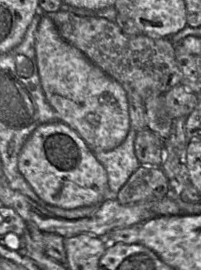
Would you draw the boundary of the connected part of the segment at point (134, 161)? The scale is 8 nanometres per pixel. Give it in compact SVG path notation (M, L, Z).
M130 128L125 140L110 151L93 152L104 166L108 175L109 189L118 194L129 177L141 165L134 149L134 140L138 131Z

